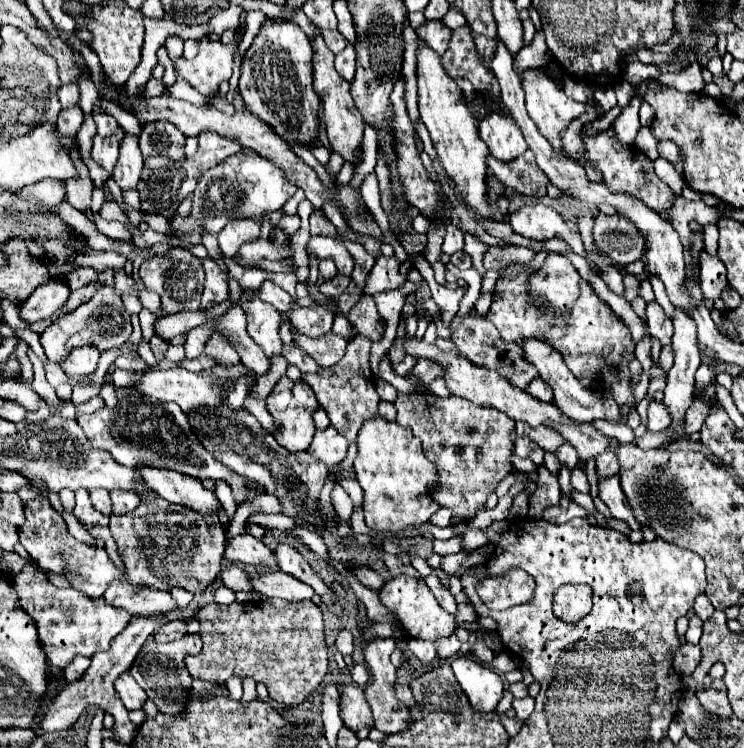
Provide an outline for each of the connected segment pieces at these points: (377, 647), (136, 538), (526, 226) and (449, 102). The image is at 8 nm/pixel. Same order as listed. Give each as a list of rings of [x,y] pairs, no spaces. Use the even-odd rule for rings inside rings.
[[[378,638],[374,642],[370,642],[370,646],[364,652],[366,664],[370,666],[370,676],[372,680],[364,686],[364,694],[366,694],[366,702],[372,708],[372,718],[374,718],[374,728],[382,730],[382,732],[402,732],[404,728],[410,728],[412,720],[410,720],[410,708],[404,706],[398,698],[396,698],[396,668],[390,664],[390,654],[396,648],[396,640],[394,638]]]
[[[152,492],[156,498],[124,516],[110,516],[110,534],[118,544],[118,554],[126,566],[130,584],[142,584],[156,590],[182,586],[194,594],[206,590],[220,574],[224,554],[224,528],[212,516],[200,516],[184,506],[170,504]]]
[[[526,204],[510,214],[512,230],[530,240],[548,240],[556,234],[568,234],[568,226],[556,212],[546,204]]]
[[[418,38],[418,54],[416,54],[416,78],[418,78],[418,106],[424,126],[428,128],[432,142],[438,150],[442,166],[446,168],[448,176],[456,182],[460,194],[466,202],[482,216],[492,218],[492,212],[486,204],[486,154],[488,146],[478,136],[478,122],[472,118],[464,94],[458,88],[456,80],[448,76],[442,66],[442,56],[434,52],[422,38]]]

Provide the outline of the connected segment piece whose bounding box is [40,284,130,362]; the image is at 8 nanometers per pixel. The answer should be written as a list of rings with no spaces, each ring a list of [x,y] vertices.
[[[102,284],[88,302],[80,304],[72,314],[64,316],[58,322],[54,322],[52,326],[48,326],[44,330],[44,334],[40,336],[40,344],[44,346],[44,352],[52,362],[60,362],[70,352],[70,348],[82,346],[82,344],[94,344],[100,350],[118,348],[122,342],[126,342],[128,324],[130,322],[126,320],[126,308],[124,308],[120,296],[116,296],[116,292],[112,292],[112,288],[108,284]]]

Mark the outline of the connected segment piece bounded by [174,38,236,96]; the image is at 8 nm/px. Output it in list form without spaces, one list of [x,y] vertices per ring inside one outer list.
[[[202,38],[202,40],[200,40],[198,56],[196,56],[194,60],[186,60],[184,56],[180,56],[180,58],[174,60],[176,76],[184,78],[192,88],[196,88],[198,92],[202,92],[204,96],[214,96],[214,94],[218,94],[218,86],[232,76],[232,50],[234,50],[234,46],[236,46],[236,44],[224,46],[224,44],[220,44],[220,42],[210,42],[210,40]]]

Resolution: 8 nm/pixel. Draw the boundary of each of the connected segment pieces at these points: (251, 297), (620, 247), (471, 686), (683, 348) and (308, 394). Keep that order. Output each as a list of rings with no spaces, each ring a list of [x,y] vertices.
[[[244,294],[240,300],[246,316],[248,316],[248,334],[250,338],[264,350],[266,358],[280,356],[282,340],[278,336],[280,328],[280,312],[272,306],[262,302],[256,294]]]
[[[619,212],[611,216],[598,214],[594,218],[594,240],[616,266],[640,260],[644,252],[644,238],[638,234],[638,228]]]
[[[470,656],[454,658],[452,670],[460,688],[468,696],[470,706],[476,712],[494,712],[504,692],[502,678],[490,668],[484,668],[482,664],[474,662]]]
[[[674,306],[674,314],[672,314],[672,324],[674,324],[674,334],[672,334],[672,352],[674,352],[674,366],[668,370],[668,382],[666,382],[666,388],[664,388],[664,404],[668,406],[670,414],[674,416],[674,422],[670,424],[668,432],[674,434],[676,438],[682,438],[684,432],[682,432],[682,420],[684,420],[684,414],[686,410],[690,408],[692,404],[692,388],[694,388],[694,372],[698,370],[700,366],[700,348],[698,348],[698,342],[696,342],[696,322],[692,320],[690,312],[686,312],[684,308],[678,308]]]
[[[282,376],[278,380],[272,394],[266,398],[266,408],[274,416],[274,422],[280,428],[280,434],[276,438],[280,442],[280,446],[284,446],[290,452],[300,452],[300,450],[308,448],[308,444],[312,442],[312,436],[316,432],[312,414],[318,410],[318,406],[320,406],[320,402],[316,400],[316,394],[312,392],[312,388],[308,388],[306,382],[290,380],[288,376]]]

